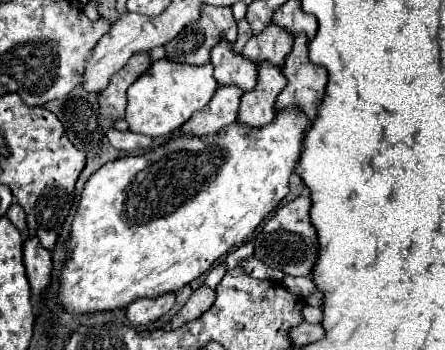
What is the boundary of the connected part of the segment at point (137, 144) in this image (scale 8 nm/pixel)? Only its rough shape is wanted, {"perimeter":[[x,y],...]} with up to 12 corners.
{"perimeter":[[107,130],[107,138],[117,150],[139,150],[151,138],[137,132]]}

